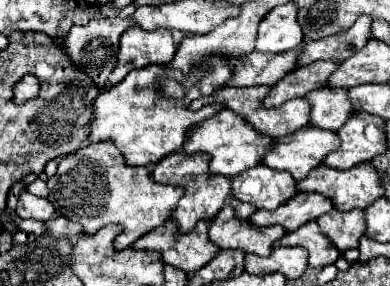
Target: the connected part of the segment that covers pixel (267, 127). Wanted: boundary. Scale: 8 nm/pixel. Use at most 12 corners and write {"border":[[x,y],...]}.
{"border":[[269,86],[221,88],[191,102],[219,100],[261,134],[281,138],[309,126],[309,102],[261,106]]}

